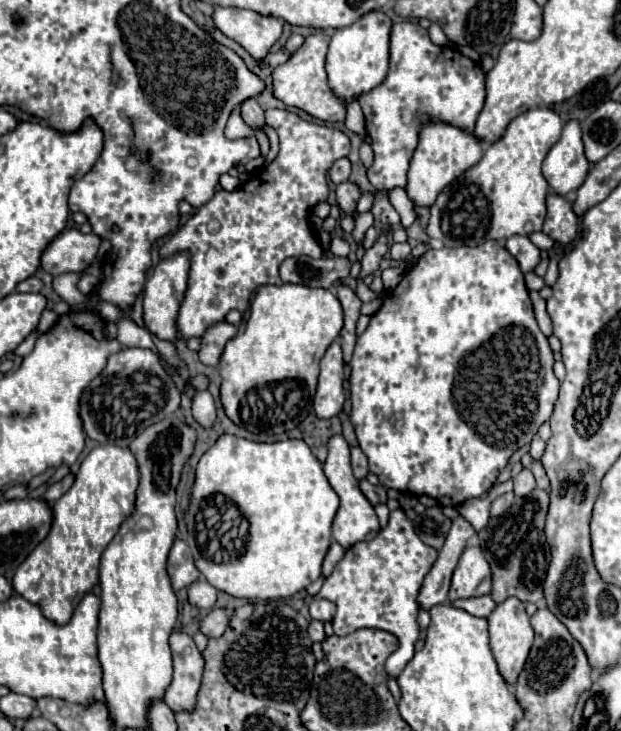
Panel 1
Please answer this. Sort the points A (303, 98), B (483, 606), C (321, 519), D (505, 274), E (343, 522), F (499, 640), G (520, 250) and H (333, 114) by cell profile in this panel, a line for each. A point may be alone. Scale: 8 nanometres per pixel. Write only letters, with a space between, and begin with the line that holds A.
A H
B
C
D
E
F
G

